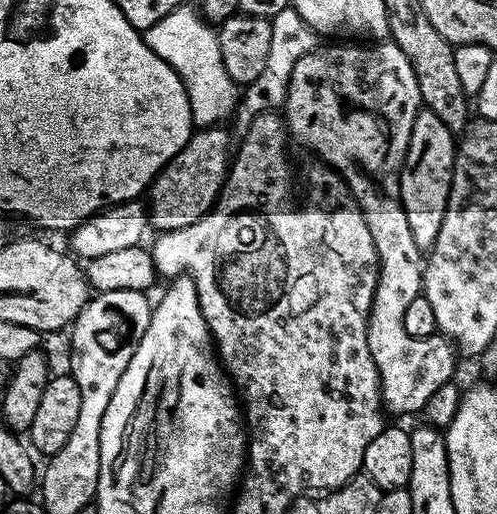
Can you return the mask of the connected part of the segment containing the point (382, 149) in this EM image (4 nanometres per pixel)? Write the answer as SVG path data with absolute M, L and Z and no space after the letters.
M387 39L381 43L322 43L319 47L311 47L308 55L304 55L296 63L296 67L292 67L292 75L288 83L288 91L286 92L286 104L284 106L284 120L286 122L286 131L291 142L294 141L298 145L303 145L306 149L311 149L315 153L319 162L325 163L334 172L340 174L346 186L350 189L350 194L354 196L354 202L360 207L360 211L364 215L364 219L368 223L368 231L372 231L372 239L376 243L376 251L378 252L378 282L376 283L376 291L372 299L372 307L370 308L370 318L368 319L368 351L372 351L372 359L378 368L380 375L380 383L382 384L382 403L387 414L390 413L418 413L421 414L425 410L428 399L432 399L432 395L436 395L436 391L440 391L440 387L451 384L454 373L454 357L456 358L456 350L445 337L435 335L432 337L413 337L408 335L408 331L404 331L404 307L408 307L408 303L412 303L414 297L422 293L422 270L424 268L424 253L416 247L416 239L412 239L412 227L408 227L408 215L404 215L404 207L402 206L402 196L400 195L400 183L398 177L402 174L402 160L406 158L408 151L408 143L412 139L412 123L416 119L418 110L423 108L422 96L420 95L420 87L416 83L416 75L412 71L412 63L408 63L408 59L404 55L404 51L400 51L400 47L393 41Z

